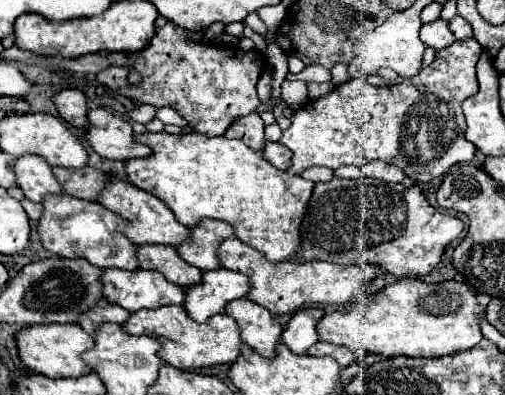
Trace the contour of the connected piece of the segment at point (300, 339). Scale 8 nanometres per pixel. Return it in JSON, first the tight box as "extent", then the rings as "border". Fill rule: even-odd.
{"extent":[281,307,323,355],"border":[[[307,307],[307,309],[301,309],[297,311],[291,321],[287,323],[283,335],[281,335],[281,341],[293,351],[293,353],[299,353],[299,355],[305,355],[305,351],[319,341],[319,335],[317,335],[317,329],[315,325],[319,323],[319,319],[323,317],[323,307]]]}

